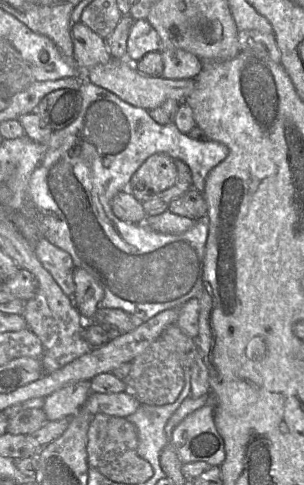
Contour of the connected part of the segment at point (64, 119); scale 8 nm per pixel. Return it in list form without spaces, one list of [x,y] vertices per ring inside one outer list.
[[[63,88],[44,96],[35,111],[53,131],[59,131],[77,118],[81,105],[79,90]]]

